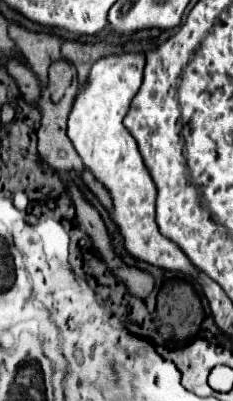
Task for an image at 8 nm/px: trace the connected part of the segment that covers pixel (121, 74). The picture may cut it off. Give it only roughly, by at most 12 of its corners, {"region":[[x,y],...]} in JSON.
{"region":[[145,56],[95,62],[67,136],[111,192],[137,260],[197,276],[157,228],[155,184],[123,126]]}

